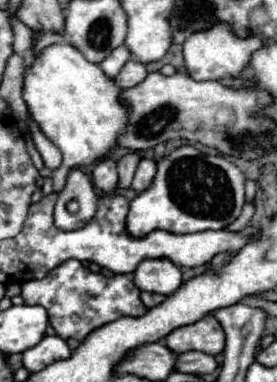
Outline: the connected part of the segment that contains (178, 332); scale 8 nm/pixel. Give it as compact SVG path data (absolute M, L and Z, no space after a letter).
M212 314L190 326L176 328L164 338L166 346L176 354L198 350L210 356L218 356L224 350L224 340L224 330Z

